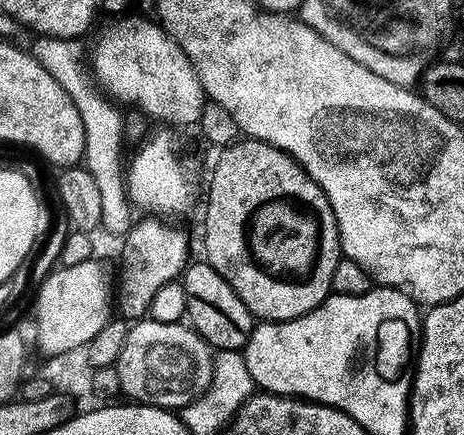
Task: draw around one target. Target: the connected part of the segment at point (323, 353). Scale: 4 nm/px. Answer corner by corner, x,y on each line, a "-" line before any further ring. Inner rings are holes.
378,286
363,297
334,293
319,309
295,321
262,322
243,350
247,368
258,388
263,383
385,383
368,367
371,347
363,347
379,335
379,323
387,327
387,319
394,319
413,327
417,311
418,304
393,287

